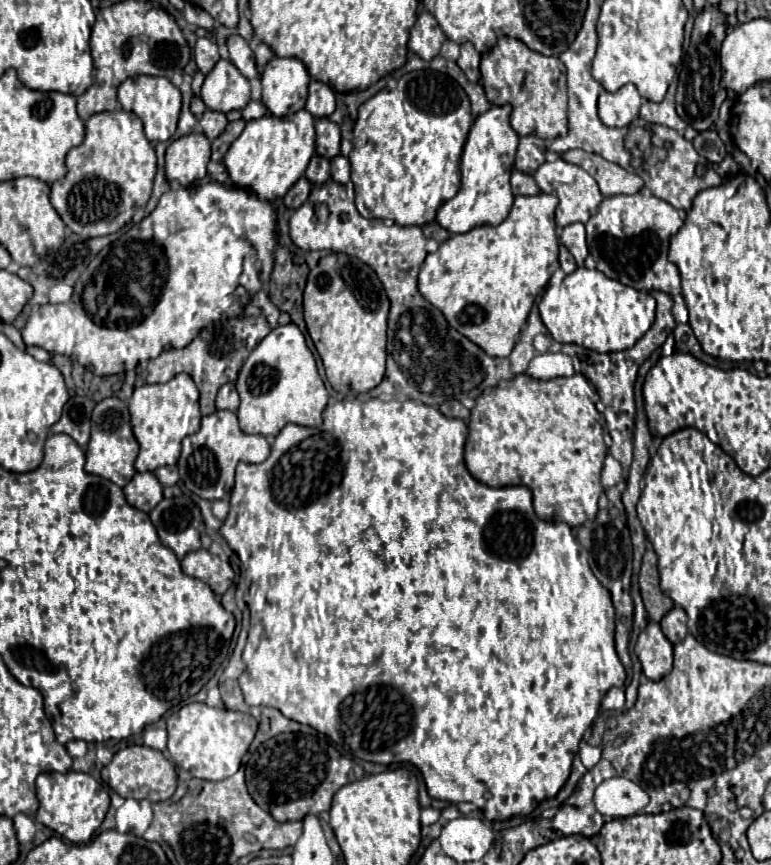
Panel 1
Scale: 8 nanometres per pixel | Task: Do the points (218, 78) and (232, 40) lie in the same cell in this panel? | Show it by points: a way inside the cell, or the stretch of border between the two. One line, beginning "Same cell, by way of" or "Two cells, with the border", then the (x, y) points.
Two cells, with the border (227, 57), (241, 72), (241, 75), (250, 80)

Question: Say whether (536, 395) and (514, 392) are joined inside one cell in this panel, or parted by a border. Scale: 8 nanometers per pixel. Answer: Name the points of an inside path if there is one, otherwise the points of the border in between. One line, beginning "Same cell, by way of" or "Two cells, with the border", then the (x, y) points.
Same cell, by way of (519, 405)

